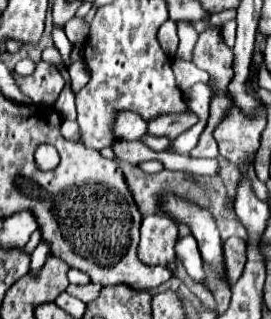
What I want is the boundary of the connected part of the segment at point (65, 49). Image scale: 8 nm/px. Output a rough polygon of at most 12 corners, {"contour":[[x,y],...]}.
{"contour":[[54,26],[54,46],[62,54],[62,62],[70,66],[72,44],[64,30]]}

